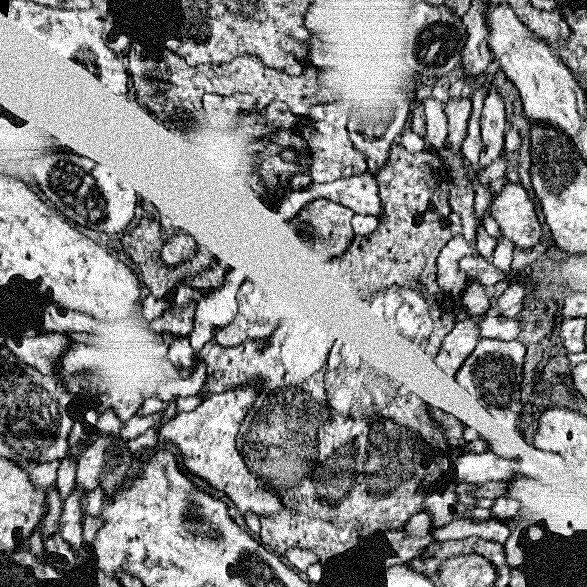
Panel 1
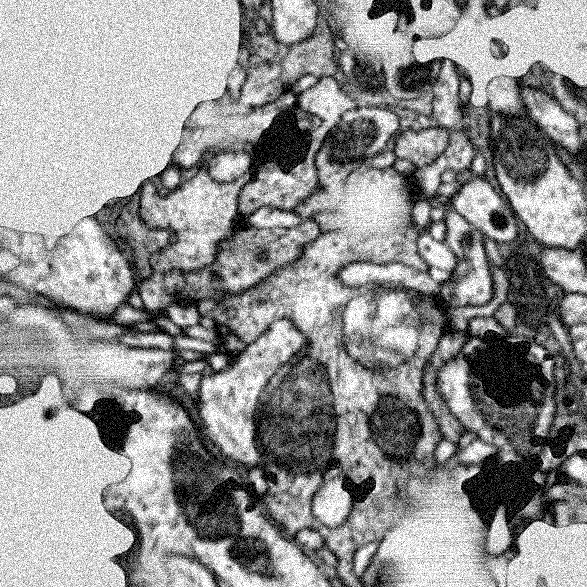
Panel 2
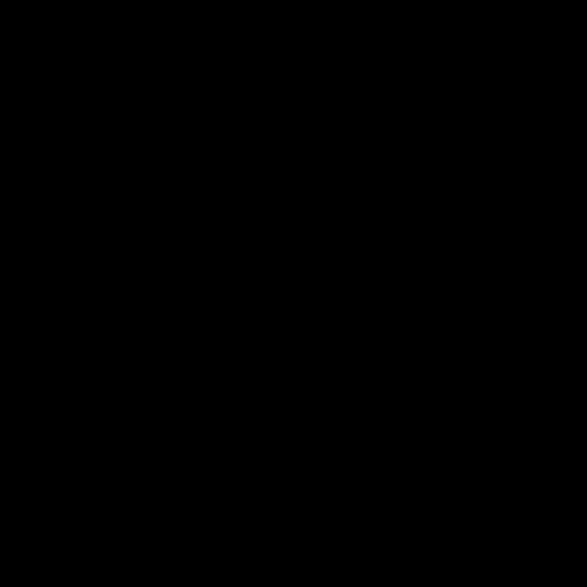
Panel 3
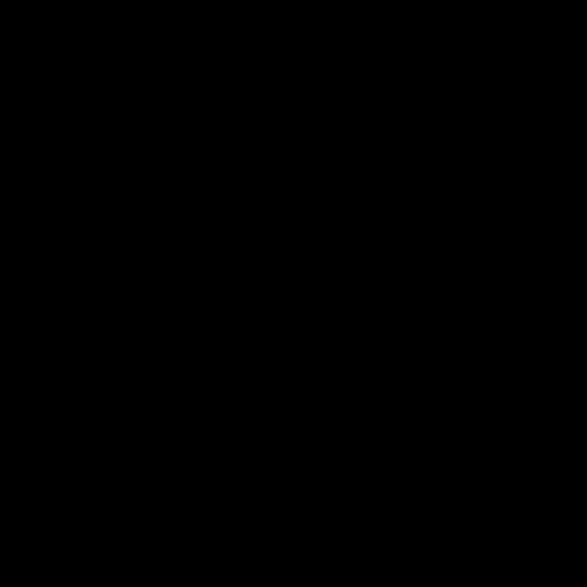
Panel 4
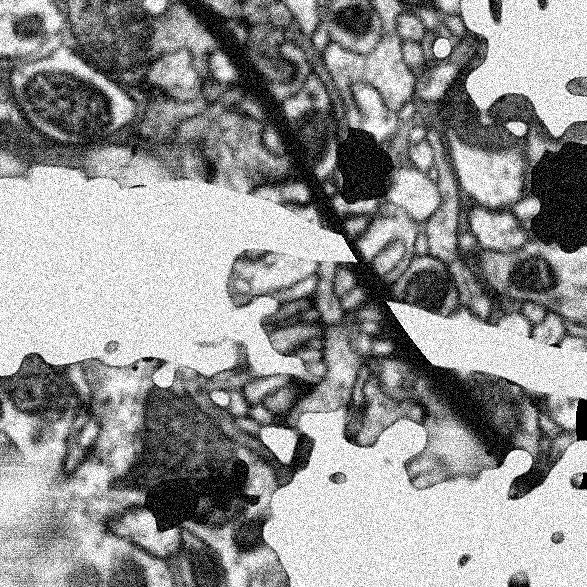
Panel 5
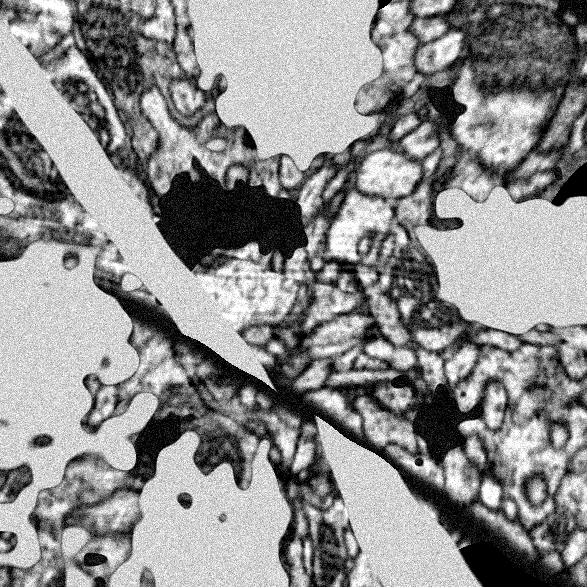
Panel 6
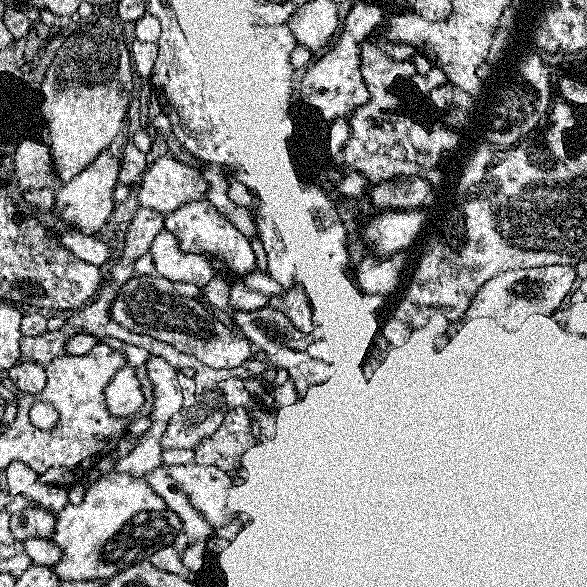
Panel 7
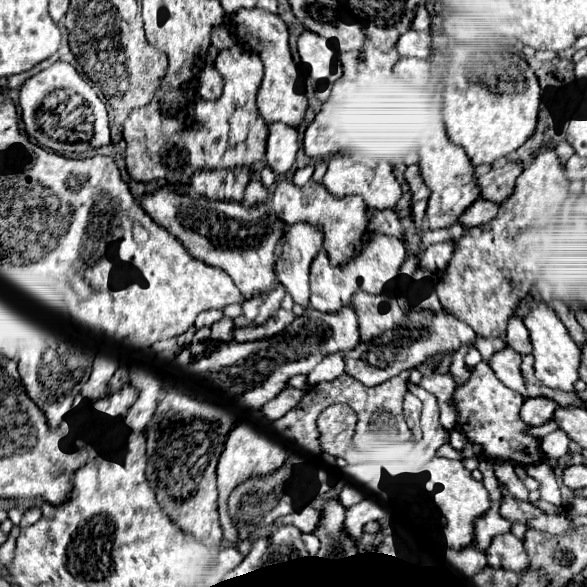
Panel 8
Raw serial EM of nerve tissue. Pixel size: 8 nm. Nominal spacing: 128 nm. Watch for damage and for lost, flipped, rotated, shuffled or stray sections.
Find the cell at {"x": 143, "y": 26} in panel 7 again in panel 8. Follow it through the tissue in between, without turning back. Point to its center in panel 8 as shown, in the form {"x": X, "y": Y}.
{"x": 415, "y": 44}

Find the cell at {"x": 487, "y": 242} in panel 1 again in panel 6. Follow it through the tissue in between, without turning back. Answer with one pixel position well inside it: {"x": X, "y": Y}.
{"x": 408, "y": 289}

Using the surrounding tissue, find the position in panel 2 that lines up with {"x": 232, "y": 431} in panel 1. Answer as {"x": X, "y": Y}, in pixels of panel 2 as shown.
{"x": 245, "y": 399}

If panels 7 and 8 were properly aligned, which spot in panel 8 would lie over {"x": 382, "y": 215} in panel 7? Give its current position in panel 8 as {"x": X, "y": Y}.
{"x": 239, "y": 233}

